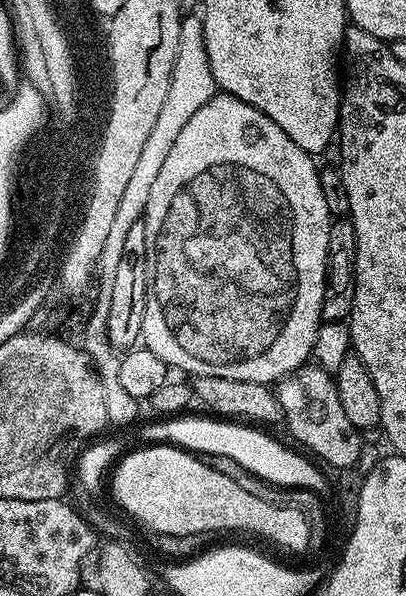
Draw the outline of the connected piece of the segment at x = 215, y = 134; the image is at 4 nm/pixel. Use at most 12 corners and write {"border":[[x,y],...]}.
{"border":[[216,94],[142,216],[142,347],[268,386],[311,360],[319,168]]}

